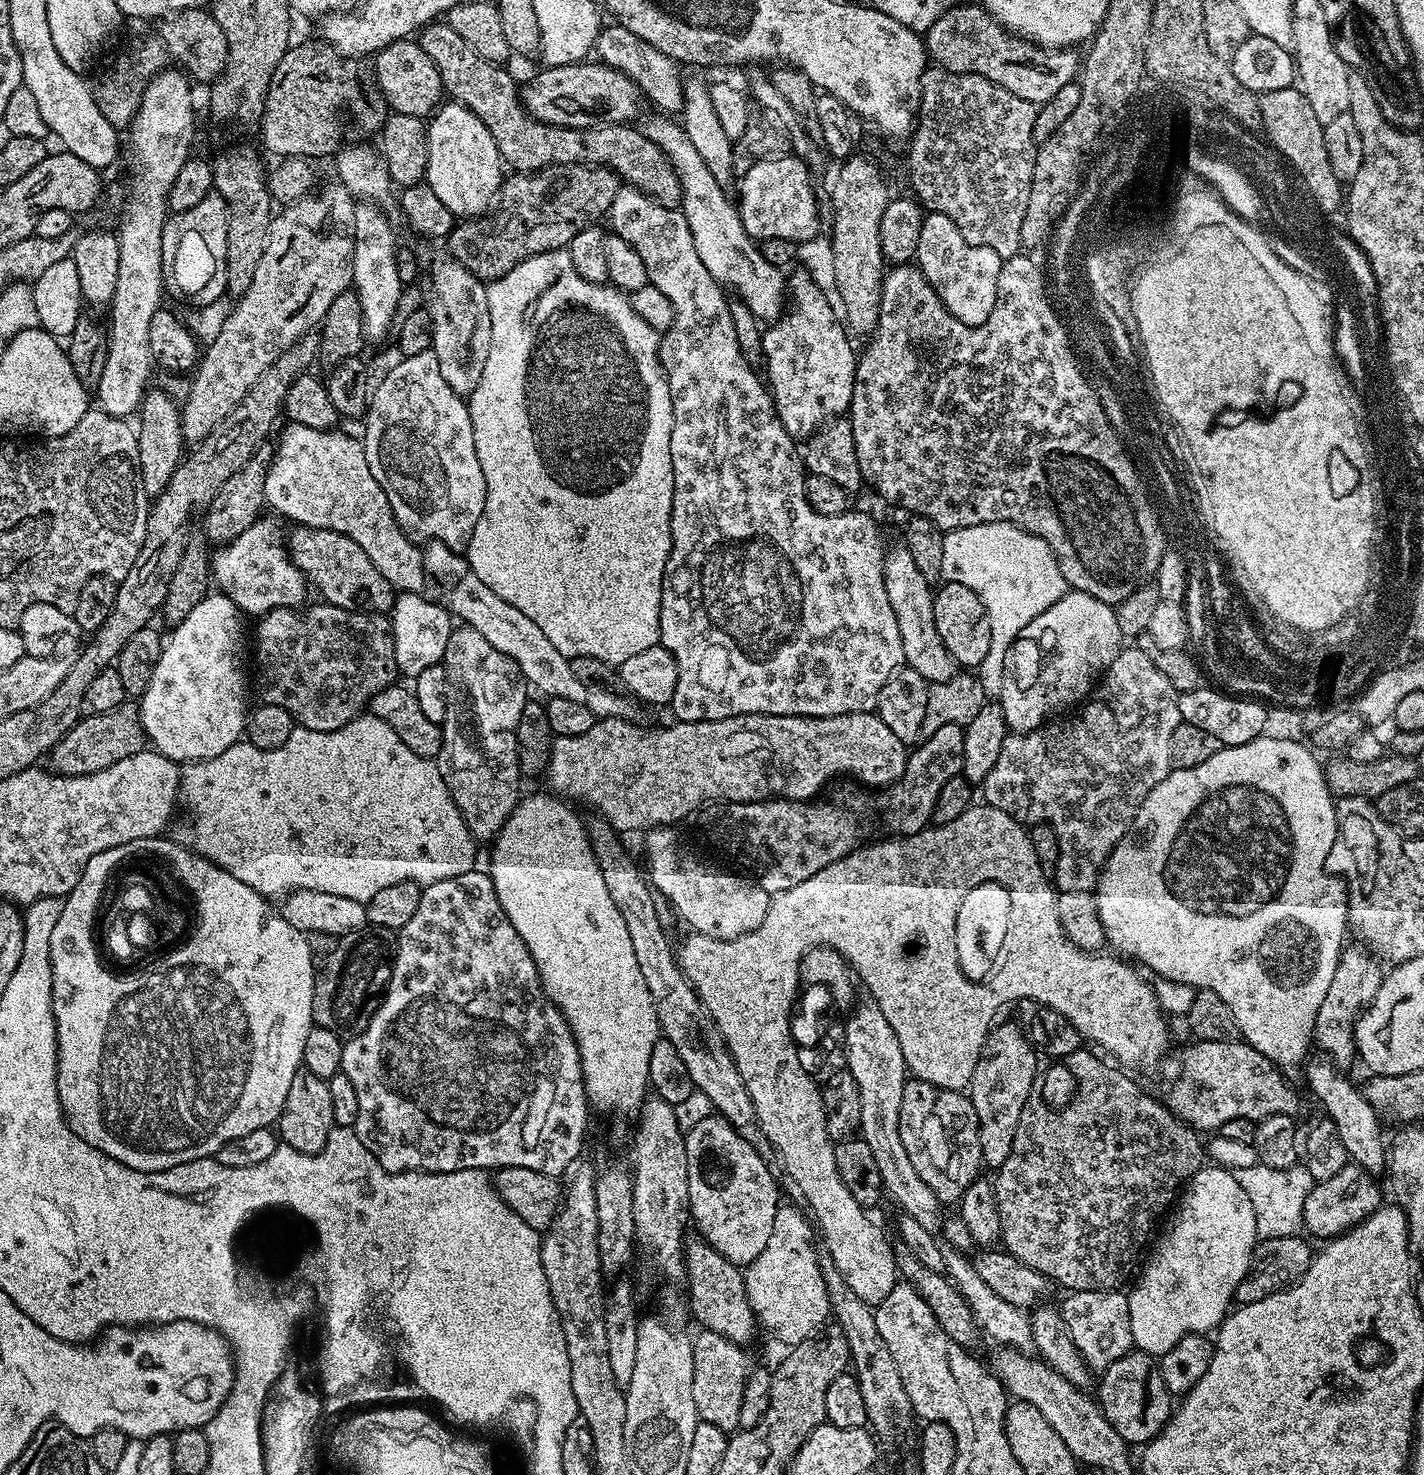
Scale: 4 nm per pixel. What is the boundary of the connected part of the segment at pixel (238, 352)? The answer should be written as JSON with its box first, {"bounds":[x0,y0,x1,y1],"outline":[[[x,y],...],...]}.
{"bounds":[180,182,358,442],"outline":[[[333,182],[329,188],[322,188],[315,194],[305,196],[303,200],[298,200],[294,204],[281,207],[273,215],[268,237],[266,238],[266,250],[262,250],[262,259],[258,262],[257,268],[254,269],[254,278],[251,280],[250,286],[246,289],[244,295],[235,301],[236,309],[225,318],[224,325],[221,326],[220,333],[216,336],[216,341],[205,352],[203,349],[202,355],[195,365],[194,373],[196,372],[196,377],[193,378],[192,385],[188,388],[188,398],[185,401],[183,400],[182,411],[180,413],[182,434],[184,435],[185,441],[199,442],[207,438],[210,430],[214,430],[214,426],[218,426],[218,422],[222,422],[222,418],[226,418],[226,414],[230,414],[230,410],[234,410],[234,406],[238,406],[238,402],[242,402],[242,398],[246,398],[246,394],[254,386],[254,382],[258,382],[258,378],[262,378],[262,374],[266,374],[266,370],[270,370],[270,366],[278,357],[286,354],[286,350],[290,350],[290,346],[294,346],[299,342],[307,332],[319,329],[326,318],[326,310],[330,310],[330,306],[334,306],[334,298],[338,298],[338,294],[349,291],[353,287],[352,255],[354,254],[354,246],[356,245],[356,210],[358,204],[352,192],[346,190],[344,184]]]}

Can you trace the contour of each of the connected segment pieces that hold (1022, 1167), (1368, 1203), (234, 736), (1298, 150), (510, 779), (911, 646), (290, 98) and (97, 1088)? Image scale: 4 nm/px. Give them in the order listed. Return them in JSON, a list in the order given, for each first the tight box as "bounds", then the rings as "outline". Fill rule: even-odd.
[{"bounds":[994,1050,1206,1292],"outline":[[[1068,1050],[1061,1060],[1056,1060],[1053,1062],[1049,1068],[1041,1067],[1036,1073],[1036,1081],[1034,1086],[1030,1090],[1030,1094],[1026,1098],[1026,1106],[1022,1110],[1022,1118],[1018,1122],[1016,1127],[1016,1133],[1014,1134],[1014,1146],[1010,1150],[1008,1155],[1008,1161],[1002,1165],[1001,1168],[995,1173],[994,1176],[994,1187],[996,1190],[996,1197],[998,1198],[998,1210],[1000,1211],[1000,1235],[1002,1237],[1002,1244],[1006,1251],[1012,1255],[1014,1258],[1018,1258],[1026,1266],[1030,1266],[1034,1270],[1038,1270],[1043,1274],[1043,1276],[1048,1276],[1057,1285],[1060,1284],[1064,1287],[1064,1290],[1071,1290],[1073,1292],[1085,1292],[1086,1290],[1094,1290],[1095,1292],[1106,1292],[1109,1290],[1116,1290],[1121,1287],[1120,1283],[1127,1278],[1128,1275],[1131,1277],[1133,1275],[1132,1267],[1136,1264],[1136,1259],[1140,1256],[1140,1251],[1144,1248],[1144,1243],[1148,1240],[1148,1235],[1152,1232],[1152,1227],[1156,1224],[1156,1219],[1167,1210],[1168,1207],[1173,1207],[1174,1201],[1177,1199],[1178,1193],[1181,1191],[1182,1185],[1191,1180],[1192,1176],[1196,1171],[1201,1168],[1206,1160],[1206,1148],[1202,1143],[1201,1137],[1198,1135],[1196,1129],[1189,1128],[1184,1121],[1180,1120],[1178,1117],[1173,1116],[1171,1108],[1165,1106],[1163,1103],[1160,1104],[1152,1096],[1147,1096],[1134,1081],[1131,1080],[1129,1073],[1127,1071],[1121,1070],[1119,1067],[1113,1066],[1107,1059],[1101,1058],[1095,1051],[1092,1052],[1072,1052],[1076,1050]]]},{"bounds":[1302,1162,1382,1242],"outline":[[[1350,1162],[1338,1170],[1334,1178],[1316,1182],[1306,1194],[1305,1206],[1302,1208],[1303,1231],[1309,1237],[1317,1236],[1320,1242],[1327,1242],[1358,1226],[1371,1212],[1378,1211],[1382,1206],[1380,1184],[1376,1180],[1379,1179],[1373,1173]]]},{"bounds":[138,590,250,762],"outline":[[[216,590],[204,596],[202,602],[198,602],[198,606],[194,606],[194,610],[190,610],[190,614],[186,614],[186,618],[182,618],[182,622],[171,629],[172,637],[167,637],[164,640],[164,648],[160,651],[160,657],[158,658],[158,666],[154,666],[154,674],[150,678],[150,686],[146,686],[144,695],[139,697],[138,705],[140,709],[140,726],[144,728],[147,743],[155,751],[163,754],[167,760],[177,762],[209,760],[218,754],[222,754],[222,750],[237,744],[241,737],[245,735],[246,721],[250,711],[250,704],[247,704],[250,684],[249,681],[248,684],[244,681],[244,624],[240,619],[242,619],[242,613],[239,606],[230,597],[224,595],[223,592]]]},{"bounds":[1259,86,1340,208],"outline":[[[1296,86],[1263,93],[1259,97],[1259,102],[1263,135],[1271,136],[1272,148],[1280,152],[1287,163],[1304,173],[1304,177],[1307,177],[1308,184],[1312,187],[1312,192],[1315,193],[1316,200],[1324,204],[1324,208],[1330,207],[1334,203],[1332,192],[1340,187],[1340,181],[1330,166],[1330,158],[1326,155],[1324,125],[1318,122],[1310,102],[1306,102],[1306,98]]]},{"bounds":[434,627,530,842],"outline":[[[453,627],[450,642],[446,642],[446,654],[442,663],[448,679],[448,705],[442,725],[444,741],[440,753],[434,757],[434,763],[439,768],[472,839],[477,842],[492,842],[522,799],[522,773],[516,731],[518,718],[522,718],[522,710],[530,703],[530,688],[514,658],[496,650],[475,628]]]},{"bounds":[884,546,957,685],"outline":[[[897,546],[889,551],[884,565],[884,581],[886,592],[890,594],[890,606],[894,606],[894,618],[898,618],[898,632],[902,634],[904,664],[922,674],[929,685],[946,682],[957,675],[956,660],[946,650],[942,638],[936,629],[934,616],[934,588],[922,570],[914,566],[914,558],[910,558],[908,549]]]},{"bounds":[258,40,372,158],"outline":[[[316,40],[293,43],[282,62],[278,62],[278,70],[274,70],[258,129],[264,143],[263,151],[273,152],[276,158],[331,157],[342,144],[340,120],[336,115],[343,104],[348,104],[349,110],[362,123],[368,124],[372,120],[360,101],[360,88],[348,69],[349,61],[332,45]]]},{"bounds":[50,835,316,1172],"outline":[[[163,835],[151,836],[150,838],[138,838],[126,842],[122,846],[114,846],[110,850],[102,850],[102,854],[94,854],[90,862],[86,862],[86,870],[82,870],[82,878],[78,878],[78,886],[63,897],[64,909],[62,918],[54,922],[54,934],[50,934],[50,962],[52,963],[52,1013],[56,1019],[56,1085],[58,1086],[58,1098],[64,1111],[68,1124],[76,1133],[78,1138],[90,1142],[102,1154],[122,1162],[139,1172],[164,1172],[167,1168],[173,1168],[186,1162],[195,1160],[207,1160],[223,1153],[234,1138],[242,1138],[242,1134],[250,1134],[254,1130],[272,1128],[279,1121],[280,1111],[286,1102],[286,1094],[290,1090],[290,1082],[294,1082],[294,1074],[301,1071],[304,1063],[304,1047],[306,1046],[306,1034],[312,1027],[312,991],[316,981],[314,969],[311,966],[310,946],[307,945],[305,933],[294,930],[290,922],[286,922],[279,914],[271,908],[269,901],[260,893],[254,891],[246,882],[238,882],[234,874],[226,874],[214,862],[199,856],[197,852],[190,852],[177,844],[175,839],[164,840]],[[147,920],[164,920],[164,928],[168,933],[165,936],[156,936],[153,940],[147,940],[140,936],[140,924]]]}]

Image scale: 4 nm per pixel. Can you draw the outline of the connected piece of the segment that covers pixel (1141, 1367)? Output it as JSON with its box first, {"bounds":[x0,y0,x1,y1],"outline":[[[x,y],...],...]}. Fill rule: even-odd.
{"bounds":[1098,1350,1174,1446],"outline":[[[1133,1350],[1103,1369],[1098,1403],[1110,1424],[1129,1446],[1143,1446],[1159,1436],[1174,1411],[1174,1397],[1162,1382],[1157,1357]],[[1173,1403],[1173,1404],[1172,1404]]]}

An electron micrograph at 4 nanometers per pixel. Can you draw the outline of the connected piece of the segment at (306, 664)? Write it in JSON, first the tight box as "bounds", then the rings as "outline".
{"bounds":[254,603,398,732],"outline":[[[319,603],[299,610],[275,608],[255,621],[254,688],[260,691],[263,703],[282,706],[299,727],[333,732],[361,715],[374,694],[397,683],[398,673],[392,621],[385,613],[355,612]]]}

